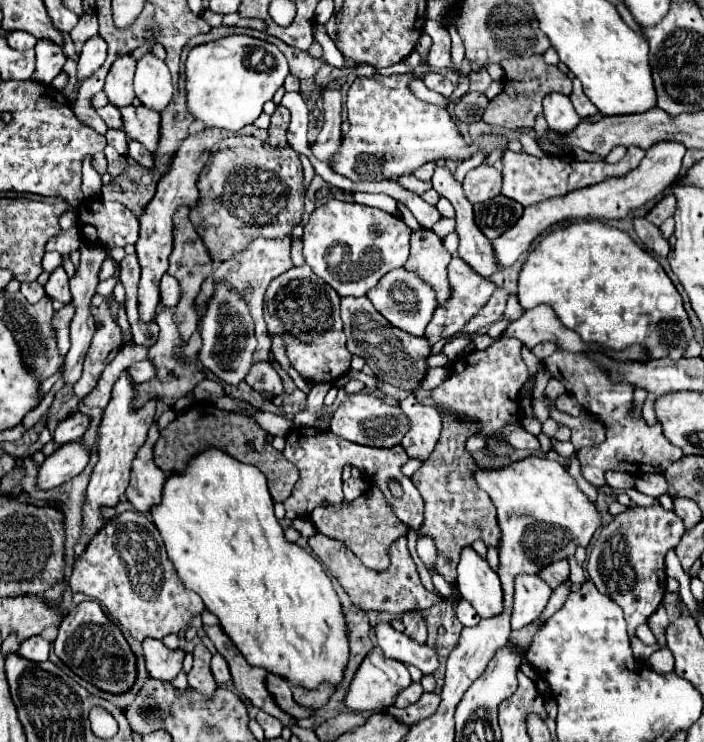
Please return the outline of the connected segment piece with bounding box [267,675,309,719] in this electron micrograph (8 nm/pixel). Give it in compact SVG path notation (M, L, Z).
M267 675L267 691L271 693L273 701L279 705L279 709L283 709L283 713L295 717L295 719L303 719L309 717L307 709L295 705L293 697L291 697L291 687L287 681L279 679L277 675Z

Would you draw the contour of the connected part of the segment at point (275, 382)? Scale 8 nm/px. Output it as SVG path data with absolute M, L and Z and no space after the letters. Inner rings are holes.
M255 363L251 367L251 373L245 379L251 389L255 389L259 395L271 395L271 399L279 397L283 391L281 379L277 375L277 371L271 367L271 363Z

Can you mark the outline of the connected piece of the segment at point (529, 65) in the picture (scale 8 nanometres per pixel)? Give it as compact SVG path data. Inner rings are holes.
M535 55L529 59L507 59L499 63L505 71L503 77L503 89L501 93L489 103L483 121L489 125L503 127L507 131L517 131L517 129L533 129L535 119L541 115L541 101L549 93L563 93L571 95L571 79L559 71L555 65L547 65L543 61L543 55Z

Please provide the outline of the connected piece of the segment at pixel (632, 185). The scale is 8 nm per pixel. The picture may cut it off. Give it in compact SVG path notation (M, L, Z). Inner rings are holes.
M659 141L647 149L647 155L641 161L639 169L627 173L621 179L607 179L589 189L579 189L565 197L555 197L555 199L547 199L543 203L529 205L525 209L523 217L515 223L515 227L511 227L501 237L493 239L493 253L495 253L495 261L499 265L499 269L511 267L519 259L519 255L529 249L529 245L535 237L539 237L545 229L549 229L555 223L561 223L567 217L573 217L573 219L591 219L591 217L593 219L623 219L623 217L627 217L627 213L631 209L645 205L657 193L667 189L667 185L675 179L675 173L679 173L679 169L681 169L681 159L683 159L685 151L687 149L683 143Z

